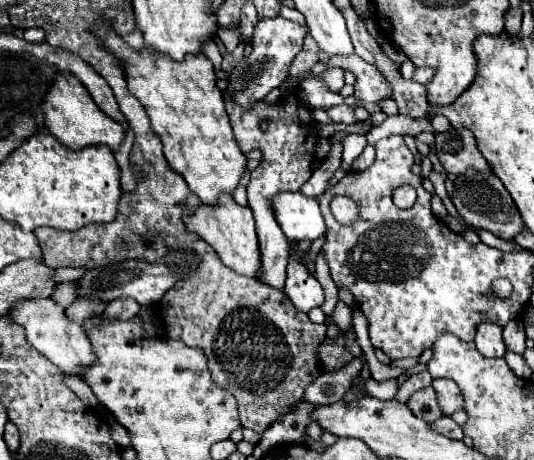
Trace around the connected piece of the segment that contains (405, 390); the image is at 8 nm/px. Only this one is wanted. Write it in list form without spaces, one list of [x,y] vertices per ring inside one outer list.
[[[430,372],[412,374],[412,376],[406,378],[404,384],[400,384],[400,388],[398,388],[398,392],[396,392],[394,398],[396,398],[400,404],[408,404],[410,396],[412,396],[414,392],[418,392],[418,390],[430,386],[430,384],[432,384],[432,376],[430,376]]]

